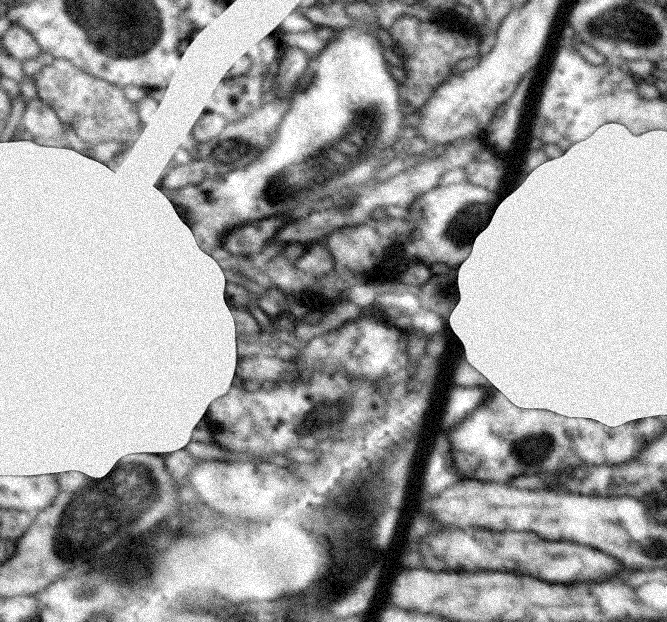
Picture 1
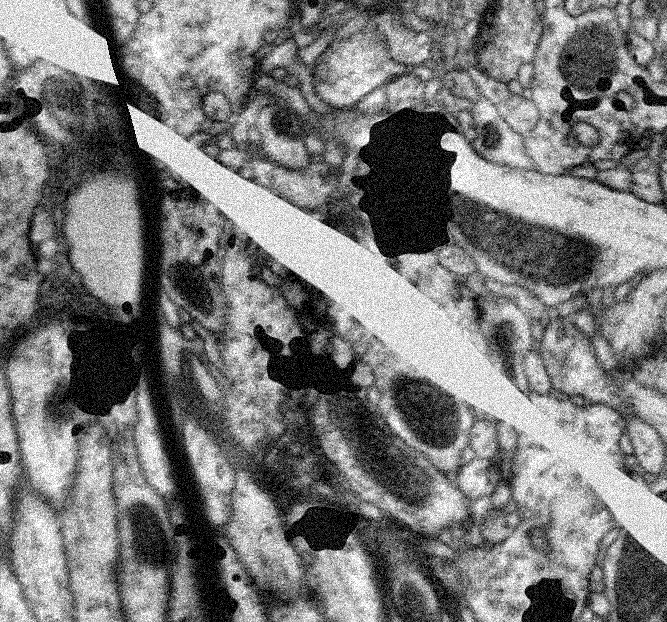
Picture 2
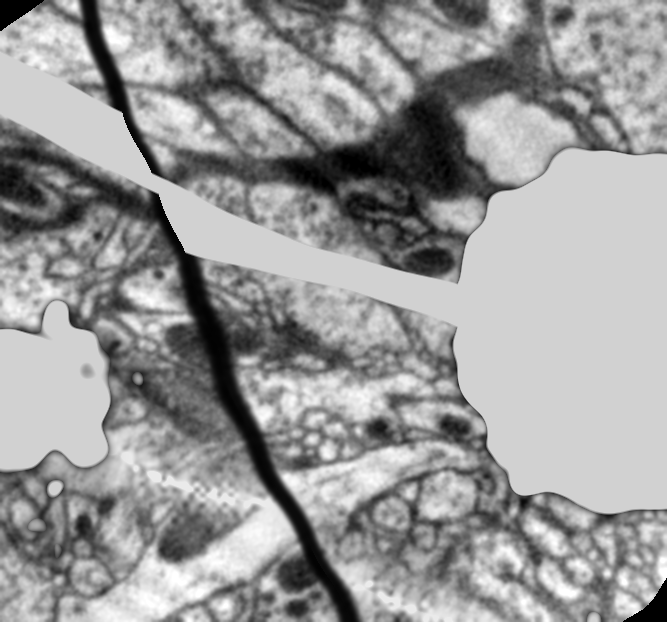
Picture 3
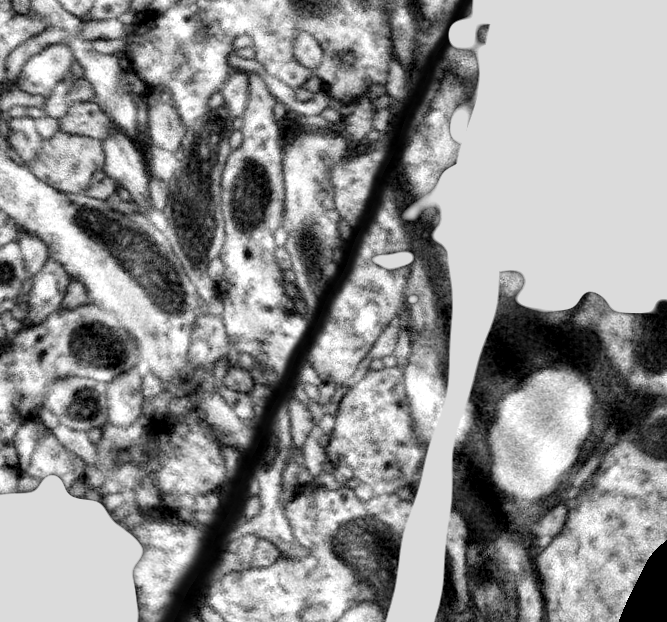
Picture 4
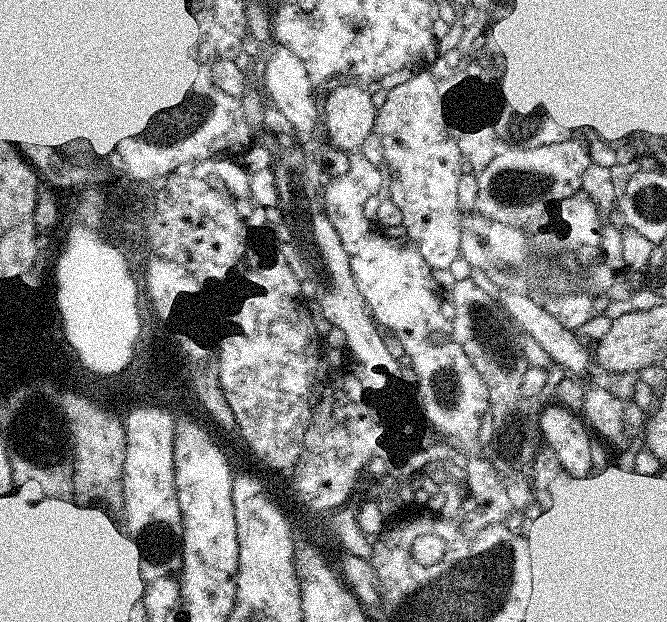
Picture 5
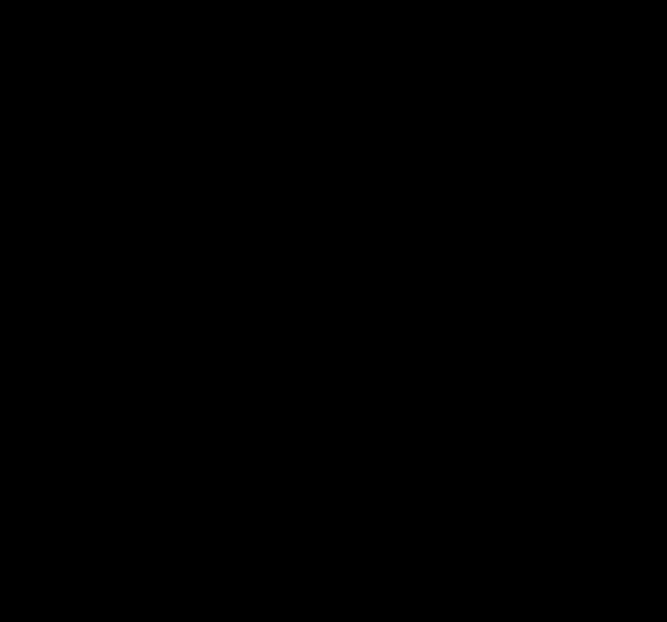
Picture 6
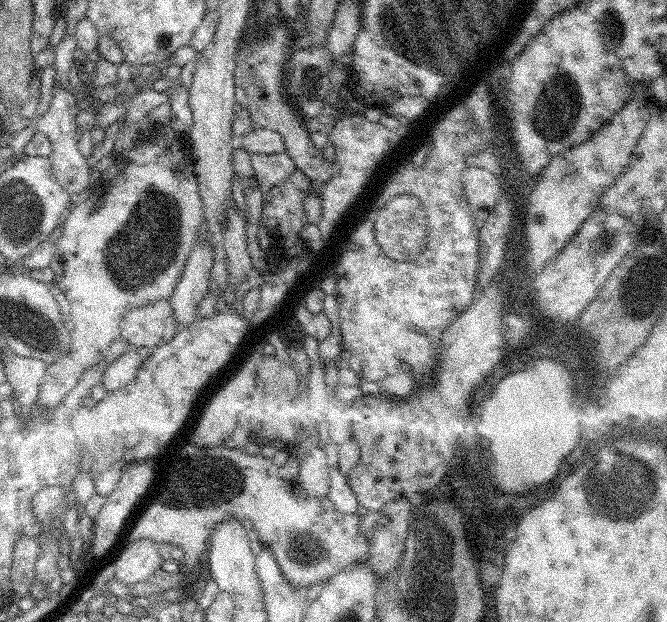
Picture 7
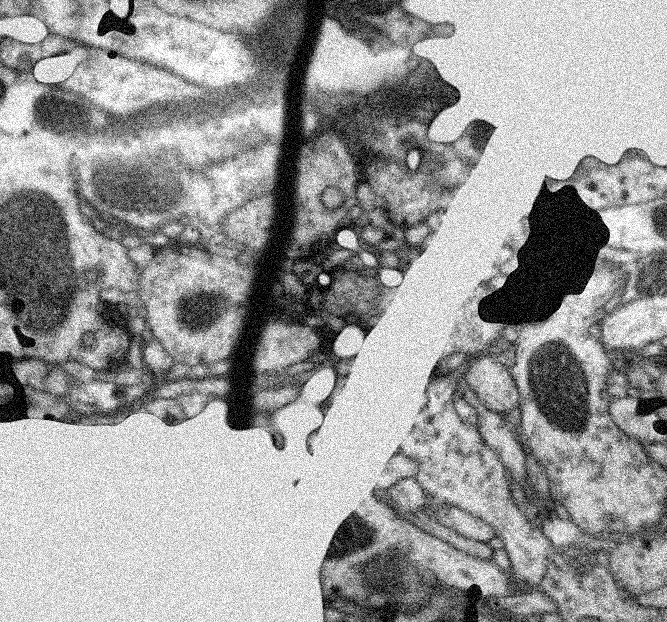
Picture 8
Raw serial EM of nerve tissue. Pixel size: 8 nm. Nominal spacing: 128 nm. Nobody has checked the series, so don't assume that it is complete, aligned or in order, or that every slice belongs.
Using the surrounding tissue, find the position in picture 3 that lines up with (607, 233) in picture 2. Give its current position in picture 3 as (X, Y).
(197, 556)

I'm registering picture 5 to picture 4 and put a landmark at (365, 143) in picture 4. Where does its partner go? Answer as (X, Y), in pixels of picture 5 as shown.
(374, 484)

